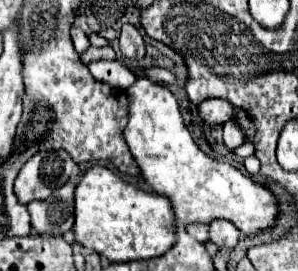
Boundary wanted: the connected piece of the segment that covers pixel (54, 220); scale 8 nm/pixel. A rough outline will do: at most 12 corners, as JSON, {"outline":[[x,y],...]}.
{"outline":[[76,181],[44,201],[28,203],[38,233],[66,233],[74,225]]}

